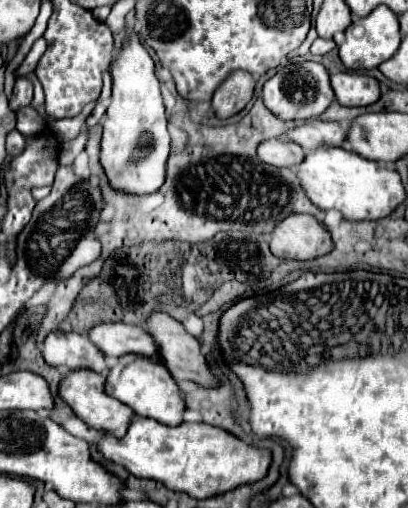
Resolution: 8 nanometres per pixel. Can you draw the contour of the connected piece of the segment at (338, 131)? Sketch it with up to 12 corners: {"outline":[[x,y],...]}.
{"outline":[[305,121],[287,137],[305,151],[315,145],[341,147],[347,139],[345,123]]}

